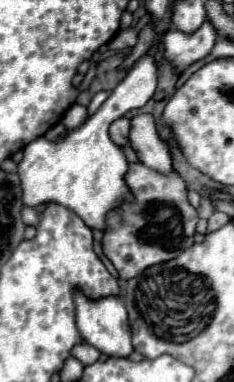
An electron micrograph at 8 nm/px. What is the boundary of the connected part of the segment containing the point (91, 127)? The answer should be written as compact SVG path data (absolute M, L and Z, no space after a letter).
M155 46L135 62L133 70L129 70L125 82L121 82L103 106L87 118L79 128L67 132L67 136L51 142L47 138L37 138L25 148L25 156L19 164L19 178L23 192L23 202L27 206L51 204L57 202L69 210L73 210L89 228L103 230L105 214L117 208L121 202L129 202L133 198L129 188L125 186L127 174L127 158L121 148L109 138L109 122L121 118L125 112L133 108L141 108L153 96L157 88L157 66L155 66Z

